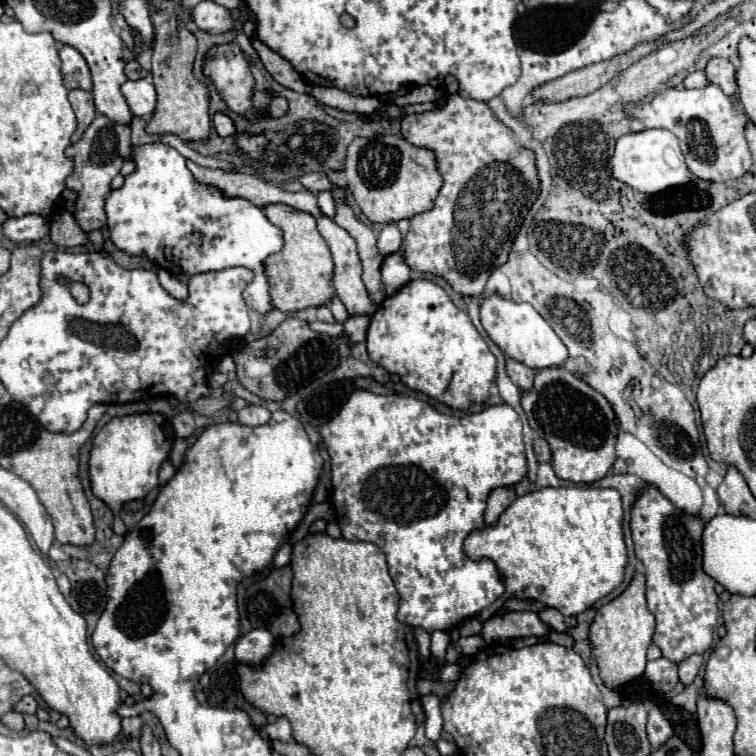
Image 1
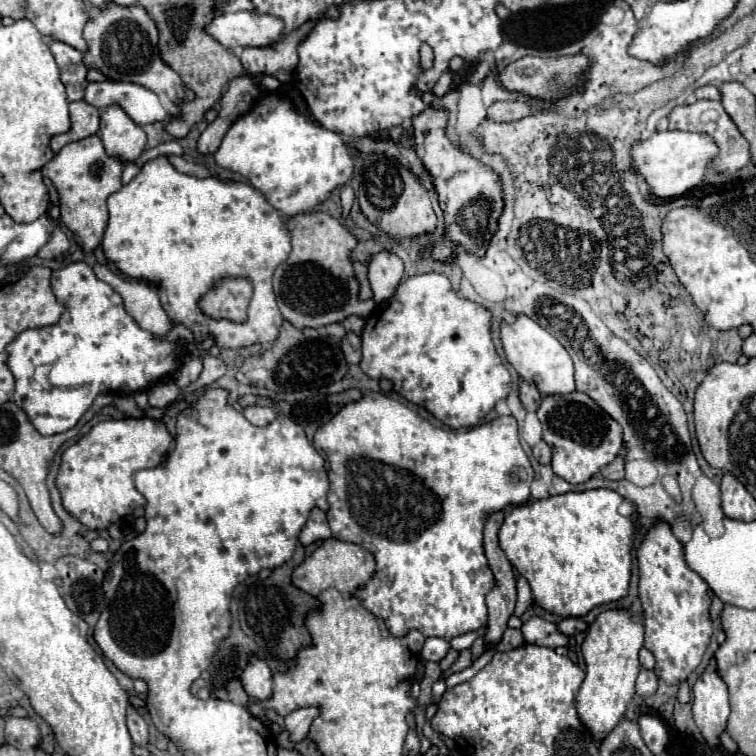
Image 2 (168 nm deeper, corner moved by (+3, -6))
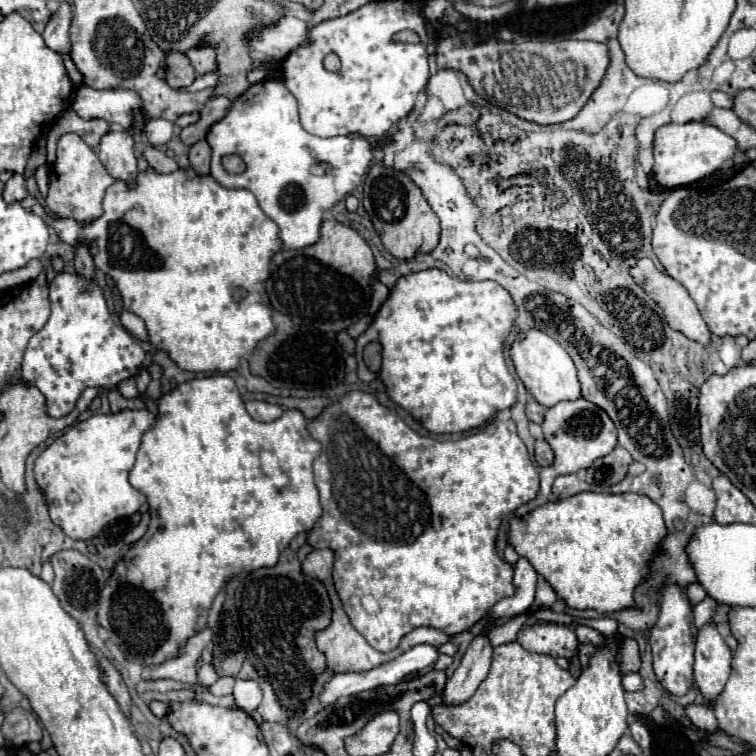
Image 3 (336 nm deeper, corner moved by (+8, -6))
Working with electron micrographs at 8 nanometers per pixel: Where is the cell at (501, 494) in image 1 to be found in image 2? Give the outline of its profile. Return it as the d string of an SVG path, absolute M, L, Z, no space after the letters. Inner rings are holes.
M499 511L499 513L493 513L485 525L485 555L497 579L497 585L487 595L487 613L489 613L489 625L485 633L487 649L491 649L493 645L501 641L503 631L507 629L507 621L513 615L515 603L517 603L515 575L513 575L509 559L505 557L497 541L501 523L503 523L503 513Z

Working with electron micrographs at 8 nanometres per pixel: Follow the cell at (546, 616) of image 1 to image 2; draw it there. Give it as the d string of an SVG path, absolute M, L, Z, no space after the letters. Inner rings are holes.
M569 617L569 619L563 619L557 623L557 629L565 635L575 635L579 631L587 631L587 623L583 619L577 619L577 617Z

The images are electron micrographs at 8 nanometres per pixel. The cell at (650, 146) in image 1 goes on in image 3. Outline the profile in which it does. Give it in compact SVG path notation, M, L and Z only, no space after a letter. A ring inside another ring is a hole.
M690 121L684 125L664 125L654 133L654 179L666 187L676 189L704 179L718 171L724 161L736 153L736 141L716 127L708 127L700 121Z

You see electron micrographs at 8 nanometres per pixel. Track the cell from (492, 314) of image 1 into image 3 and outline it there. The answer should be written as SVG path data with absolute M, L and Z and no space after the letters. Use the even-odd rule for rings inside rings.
M534 329L520 333L510 347L510 359L516 367L516 375L540 405L554 407L560 401L572 401L580 397L576 367L564 347L560 347L560 343L556 343L550 335Z

